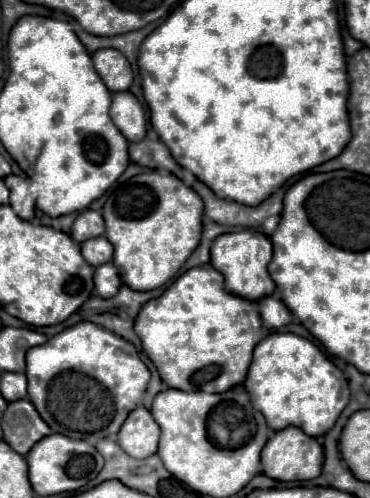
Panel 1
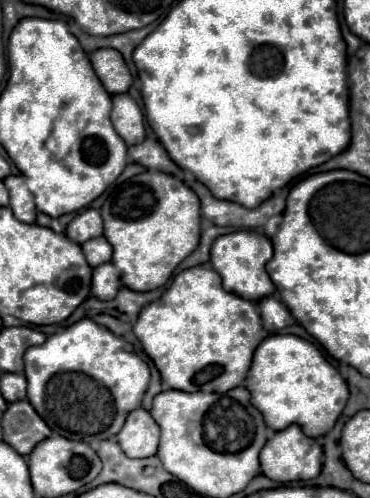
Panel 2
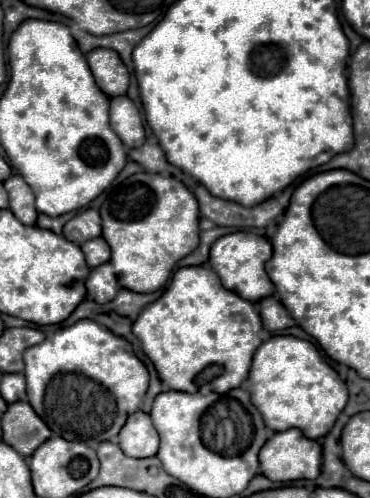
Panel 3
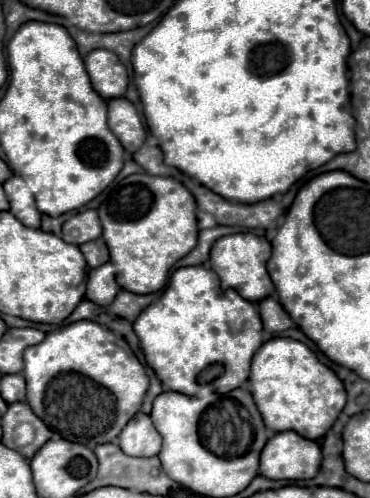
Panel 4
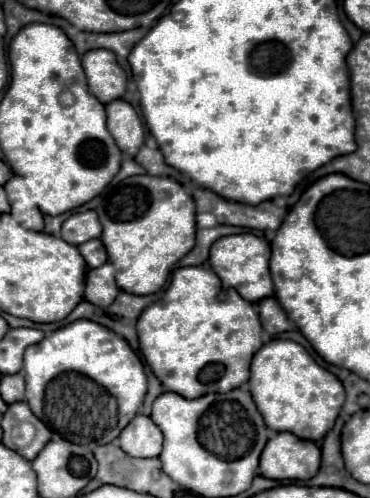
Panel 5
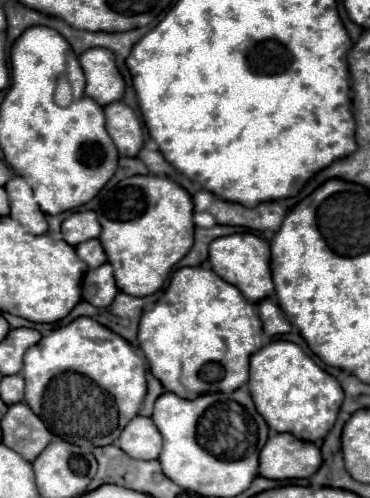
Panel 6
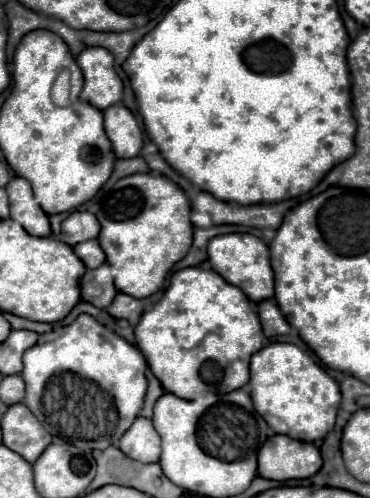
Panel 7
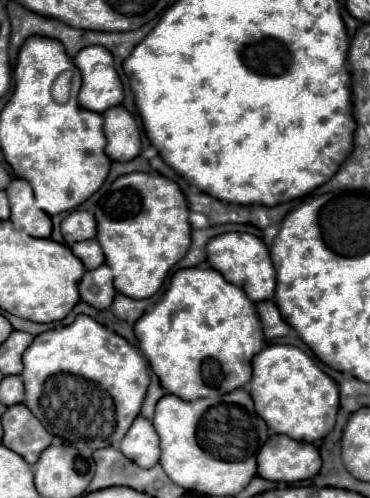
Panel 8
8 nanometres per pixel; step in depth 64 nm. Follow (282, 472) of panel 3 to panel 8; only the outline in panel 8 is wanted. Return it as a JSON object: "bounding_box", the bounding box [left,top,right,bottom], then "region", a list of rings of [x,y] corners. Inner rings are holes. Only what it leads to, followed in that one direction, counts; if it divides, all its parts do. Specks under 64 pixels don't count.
{"bounding_box":[258,436,320,482],"region":[[[272,436],[258,452],[258,476],[272,482],[298,482],[320,470],[320,454],[308,442]]]}

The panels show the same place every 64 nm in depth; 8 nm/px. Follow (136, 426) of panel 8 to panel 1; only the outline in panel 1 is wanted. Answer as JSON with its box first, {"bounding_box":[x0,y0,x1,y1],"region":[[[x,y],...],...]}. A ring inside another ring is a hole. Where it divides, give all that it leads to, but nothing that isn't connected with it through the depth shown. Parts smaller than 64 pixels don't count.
{"bounding_box":[118,406,160,458],"region":[[[144,406],[134,408],[118,432],[120,448],[132,458],[148,458],[156,454],[158,438],[160,428],[154,422],[150,410],[146,410]]]}

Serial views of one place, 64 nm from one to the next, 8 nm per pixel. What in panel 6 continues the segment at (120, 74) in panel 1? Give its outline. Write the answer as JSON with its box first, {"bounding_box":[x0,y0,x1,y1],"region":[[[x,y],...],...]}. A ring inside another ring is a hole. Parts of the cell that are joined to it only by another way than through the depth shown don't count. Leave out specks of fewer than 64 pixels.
{"bounding_box":[80,48,124,106],"region":[[[90,48],[80,56],[80,66],[86,76],[84,94],[100,106],[122,100],[124,80],[116,68],[114,54],[106,48]]]}

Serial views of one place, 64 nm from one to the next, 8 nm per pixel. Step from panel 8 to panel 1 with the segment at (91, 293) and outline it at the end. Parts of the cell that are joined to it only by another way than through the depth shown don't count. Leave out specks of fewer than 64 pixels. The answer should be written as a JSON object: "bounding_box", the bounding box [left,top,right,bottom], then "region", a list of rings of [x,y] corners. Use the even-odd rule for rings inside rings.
{"bounding_box":[94,262,122,298],"region":[[[112,262],[102,264],[94,270],[94,286],[96,286],[96,294],[102,298],[116,296],[116,292],[122,286],[122,280],[120,280],[120,274]]]}

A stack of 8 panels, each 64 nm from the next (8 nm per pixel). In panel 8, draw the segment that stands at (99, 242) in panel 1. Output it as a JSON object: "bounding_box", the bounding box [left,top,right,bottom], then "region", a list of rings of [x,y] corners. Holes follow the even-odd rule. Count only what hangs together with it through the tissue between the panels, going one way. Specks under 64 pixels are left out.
{"bounding_box":[72,238,104,270],"region":[[[94,238],[72,244],[72,252],[82,260],[86,270],[92,270],[92,268],[98,268],[100,264],[104,264],[102,248],[100,248],[100,244]]]}

